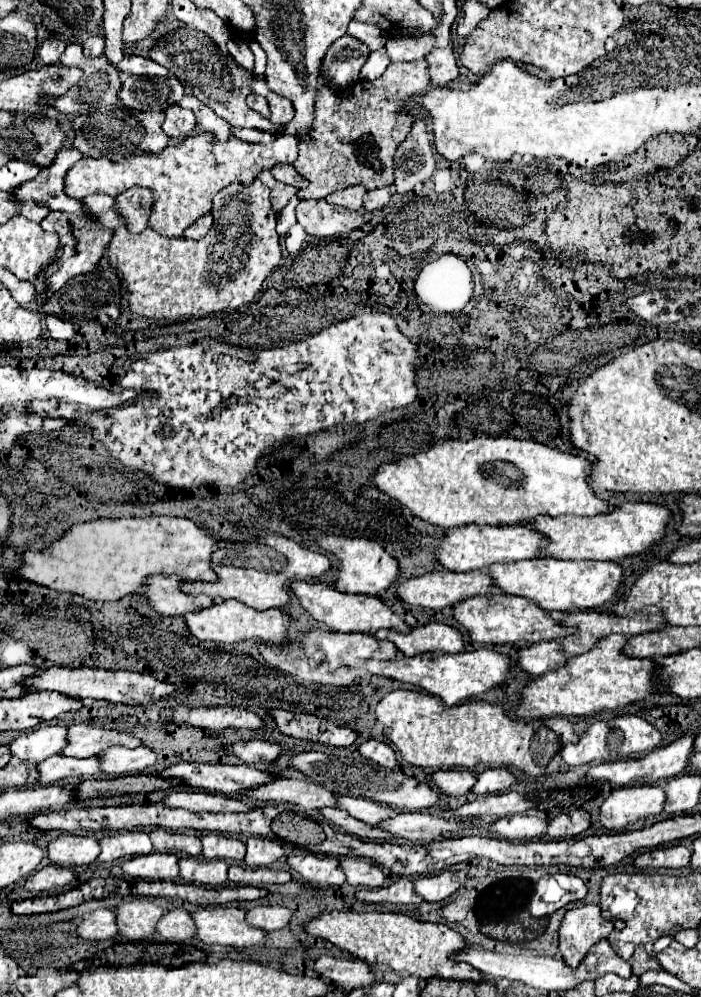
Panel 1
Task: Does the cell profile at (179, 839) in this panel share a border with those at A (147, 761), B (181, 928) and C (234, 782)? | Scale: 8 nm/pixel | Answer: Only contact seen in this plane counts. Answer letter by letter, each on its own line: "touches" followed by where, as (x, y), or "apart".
A: apart
B: apart
C: apart

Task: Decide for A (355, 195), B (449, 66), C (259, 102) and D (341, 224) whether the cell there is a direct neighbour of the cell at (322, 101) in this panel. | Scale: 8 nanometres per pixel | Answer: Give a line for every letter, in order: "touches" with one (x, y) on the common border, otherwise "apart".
A: touches (345, 187)
B: touches (428, 71)
C: apart
D: touches (313, 198)

